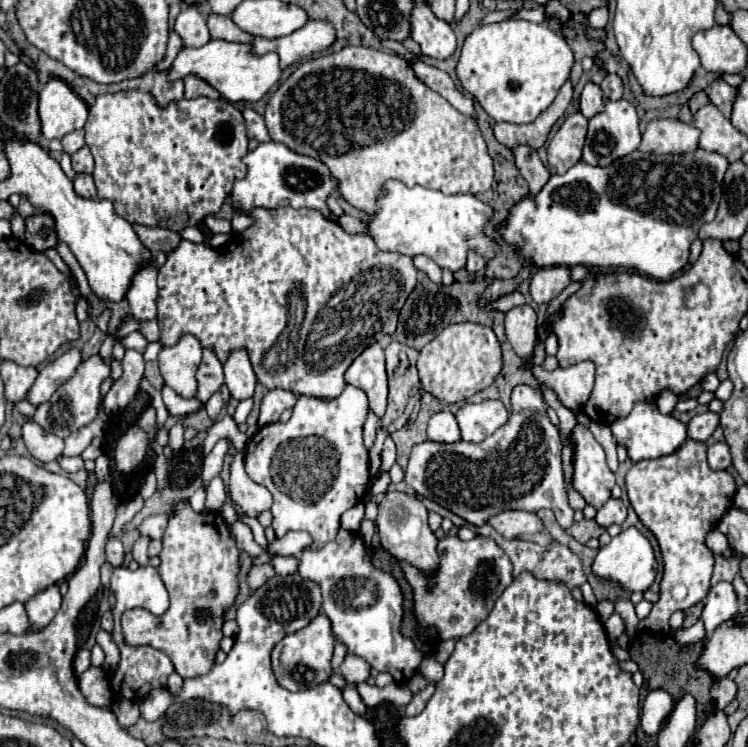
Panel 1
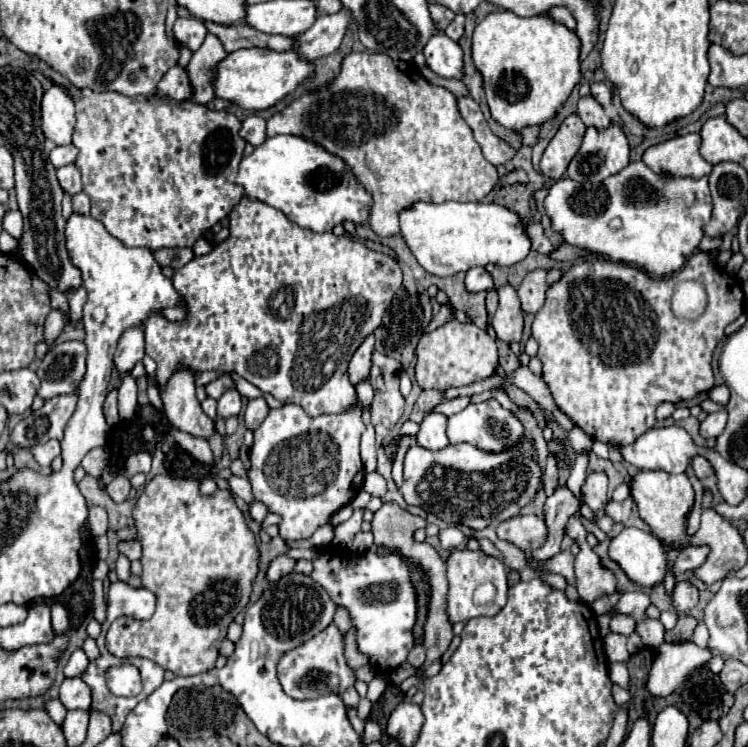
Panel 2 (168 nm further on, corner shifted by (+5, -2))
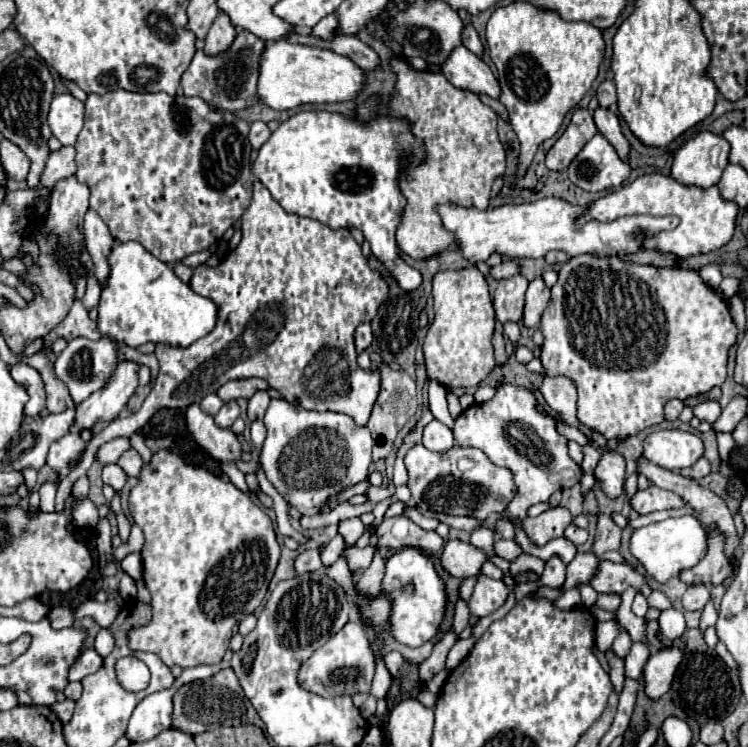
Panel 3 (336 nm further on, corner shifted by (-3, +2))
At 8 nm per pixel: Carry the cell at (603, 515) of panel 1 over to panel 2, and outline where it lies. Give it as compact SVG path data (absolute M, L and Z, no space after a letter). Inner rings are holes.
M631 497L625 499L625 501L621 501L621 503L611 501L611 503L607 503L605 511L607 511L609 517L613 517L613 521L625 523L625 521L629 519L629 515L631 515L631 505L633 505L633 499L631 499Z

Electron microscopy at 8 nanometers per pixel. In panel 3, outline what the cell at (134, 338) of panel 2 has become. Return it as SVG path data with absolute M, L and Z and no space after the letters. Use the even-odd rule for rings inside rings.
M123 359L119 361L115 373L111 375L111 381L95 391L89 399L77 405L77 417L75 417L75 427L79 429L89 429L97 421L111 421L119 415L119 411L125 407L133 391L137 389L137 373L141 369L141 363Z

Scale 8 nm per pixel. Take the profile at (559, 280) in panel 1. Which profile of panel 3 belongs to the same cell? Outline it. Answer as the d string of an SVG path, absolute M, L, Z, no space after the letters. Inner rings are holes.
M535 277L529 283L529 289L525 293L525 315L523 315L523 323L527 327L539 325L539 319L549 303L549 295L551 295L551 289L545 285L543 277Z

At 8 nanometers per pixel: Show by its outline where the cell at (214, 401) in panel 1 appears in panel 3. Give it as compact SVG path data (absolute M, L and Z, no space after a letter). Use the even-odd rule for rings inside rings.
M209 393L209 395L203 397L203 401L201 401L201 409L207 411L207 413L211 413L211 415L215 415L215 413L221 409L221 405L223 405L223 401L221 401L215 393Z

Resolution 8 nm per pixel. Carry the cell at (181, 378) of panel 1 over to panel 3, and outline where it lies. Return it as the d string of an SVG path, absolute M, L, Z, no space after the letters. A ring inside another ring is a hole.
M199 403L185 409L185 421L195 441L217 461L235 461L241 457L241 445L231 429L215 425L215 417L205 413Z

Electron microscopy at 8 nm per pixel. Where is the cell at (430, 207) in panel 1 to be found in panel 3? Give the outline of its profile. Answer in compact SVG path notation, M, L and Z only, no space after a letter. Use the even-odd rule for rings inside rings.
M547 197L535 203L521 203L521 205L499 205L493 209L477 209L477 207L463 207L463 205L439 205L435 207L441 215L441 223L447 231L453 233L455 245L459 247L461 255L469 263L487 261L489 255L499 253L509 259L535 259L545 257L551 249L561 249L567 255L583 255L583 253L595 253L601 257L619 255L619 253L635 253L641 249L639 239L633 237L637 229L643 229L647 233L657 233L663 229L677 227L677 217L619 217L609 223L601 221L587 221L585 225L575 225L575 217L583 213L583 207L569 205L563 199Z

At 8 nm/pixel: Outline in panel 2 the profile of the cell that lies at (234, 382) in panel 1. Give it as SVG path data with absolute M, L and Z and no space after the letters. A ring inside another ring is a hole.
M237 389L227 391L219 401L217 401L217 417L227 419L233 415L239 415L241 411L241 395Z

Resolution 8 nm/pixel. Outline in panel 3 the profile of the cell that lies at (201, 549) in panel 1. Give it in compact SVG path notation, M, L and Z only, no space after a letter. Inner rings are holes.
M159 451L159 453L153 455L149 465L143 465L139 485L133 487L131 493L129 493L129 511L131 511L133 521L145 533L145 545L141 549L141 555L143 555L143 581L145 581L147 589L151 591L151 601L153 601L153 619L147 625L129 631L129 649L133 649L133 651L151 651L151 653L159 655L161 661L167 667L173 667L173 665L197 667L197 665L221 663L221 659L223 659L223 655L225 655L225 651L229 647L229 639L237 633L239 619L243 615L247 615L247 613L253 613L261 605L261 601L263 601L263 597L267 593L269 579L273 577L273 571L275 571L277 561L279 561L279 543L277 543L277 537L275 537L269 515L257 503L253 503L243 491L239 491L231 481L223 481L223 479L211 475L205 469L191 467L179 455L175 455L171 451Z

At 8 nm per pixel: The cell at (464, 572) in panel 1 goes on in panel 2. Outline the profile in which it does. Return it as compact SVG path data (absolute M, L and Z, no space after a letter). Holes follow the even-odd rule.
M455 551L447 559L447 577L449 577L449 597L447 597L447 615L451 623L467 623L473 617L497 615L507 601L507 569L501 561L485 555L483 551ZM481 583L493 585L493 597L487 603L475 603L475 591Z

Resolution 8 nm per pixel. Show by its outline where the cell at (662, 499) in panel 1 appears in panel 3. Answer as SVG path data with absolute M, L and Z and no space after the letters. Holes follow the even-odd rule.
M691 585L683 595L683 605L687 611L701 611L709 601L709 591L705 585Z

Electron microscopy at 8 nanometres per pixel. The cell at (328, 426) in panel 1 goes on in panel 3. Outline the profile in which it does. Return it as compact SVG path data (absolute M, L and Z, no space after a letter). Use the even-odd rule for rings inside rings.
M271 399L271 405L265 413L263 423L267 429L267 439L263 443L259 461L265 469L265 475L271 481L271 485L279 491L279 495L289 505L299 509L301 515L309 515L309 517L319 515L323 511L323 507L329 503L329 499L337 497L341 491L367 479L369 465L373 463L371 431L367 427L355 425L355 421L351 421L351 417L347 417L343 413L333 413L333 411L325 411L325 413L307 411L301 405L289 403L285 399Z

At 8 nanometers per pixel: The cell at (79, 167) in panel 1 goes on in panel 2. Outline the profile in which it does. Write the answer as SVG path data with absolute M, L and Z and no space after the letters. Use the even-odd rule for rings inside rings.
M65 165L63 169L57 169L57 181L59 181L63 193L77 195L81 191L81 177L79 177L79 169L75 169L75 165Z

